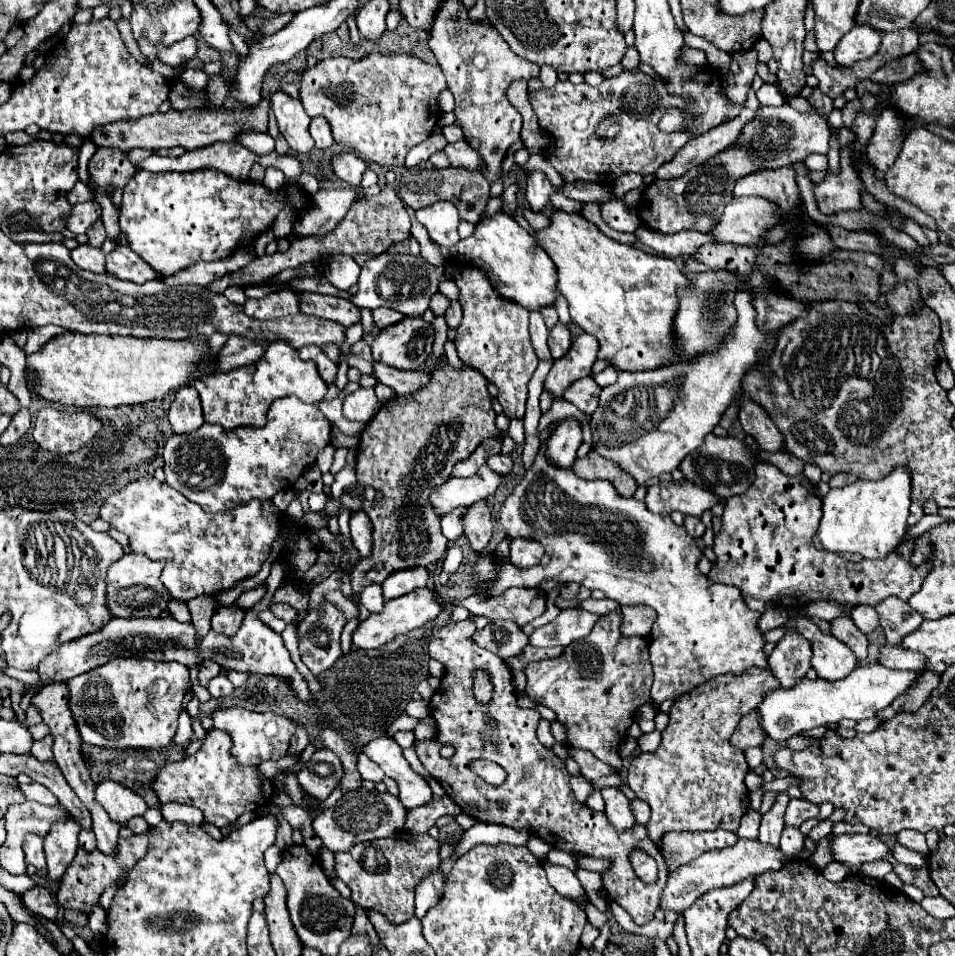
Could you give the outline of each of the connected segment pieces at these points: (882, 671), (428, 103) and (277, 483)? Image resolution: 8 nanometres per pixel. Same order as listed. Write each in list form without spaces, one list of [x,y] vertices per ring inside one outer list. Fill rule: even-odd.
[[[869,664],[869,666],[857,666],[847,678],[841,680],[823,680],[823,678],[801,678],[791,688],[775,688],[771,694],[763,696],[763,702],[755,708],[759,712],[759,724],[761,730],[777,740],[785,742],[795,734],[809,732],[817,726],[835,724],[841,718],[849,720],[865,720],[873,718],[877,710],[883,710],[897,698],[901,692],[905,692],[913,680],[917,678],[915,672],[909,670],[891,670],[881,664]]]
[[[369,54],[361,60],[335,56],[317,62],[303,72],[299,90],[305,112],[311,118],[327,118],[337,144],[351,148],[367,162],[393,168],[403,166],[407,152],[431,136],[441,114],[437,96],[445,88],[447,80],[443,78],[441,66],[427,64],[413,54]]]
[[[287,396],[271,404],[263,428],[243,426],[227,434],[223,426],[205,422],[191,434],[173,434],[163,448],[163,470],[167,484],[205,512],[229,514],[243,502],[253,498],[271,500],[279,490],[293,488],[305,466],[315,464],[317,452],[329,444],[329,438],[331,422],[317,404],[305,404],[295,396]]]

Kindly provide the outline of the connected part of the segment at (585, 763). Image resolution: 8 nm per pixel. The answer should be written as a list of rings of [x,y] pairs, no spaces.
[[[567,748],[569,750],[569,756],[575,758],[575,762],[579,764],[581,768],[581,774],[587,778],[587,780],[599,780],[603,776],[611,776],[611,774],[617,774],[617,768],[613,766],[607,766],[605,762],[601,762],[599,758],[595,758],[591,752],[587,750],[575,750],[575,748]]]

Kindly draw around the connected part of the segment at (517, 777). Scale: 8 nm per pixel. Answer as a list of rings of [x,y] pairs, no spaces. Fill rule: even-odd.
[[[463,620],[463,622],[449,622],[447,626],[443,626],[441,630],[437,630],[431,638],[429,638],[429,654],[431,658],[443,662],[445,666],[445,676],[441,680],[441,686],[435,690],[431,702],[429,702],[429,710],[431,716],[437,722],[437,738],[435,740],[425,740],[425,742],[417,742],[415,750],[417,756],[423,764],[423,768],[437,780],[441,782],[441,786],[445,788],[447,796],[457,802],[457,806],[469,814],[475,820],[481,822],[491,822],[491,824],[501,824],[501,826],[509,826],[515,830],[529,830],[531,834],[539,836],[541,840],[545,840],[549,846],[565,850],[569,854],[585,854],[585,856],[593,856],[593,858],[607,858],[611,860],[611,868],[603,870],[603,886],[609,892],[609,896],[623,906],[629,916],[633,918],[633,922],[637,926],[643,926],[647,922],[653,920],[655,910],[659,908],[659,894],[667,882],[667,864],[665,858],[661,856],[659,848],[647,838],[647,830],[641,824],[635,824],[631,830],[615,830],[615,826],[611,826],[611,822],[607,822],[607,816],[603,812],[593,812],[587,804],[577,802],[569,778],[571,774],[567,772],[565,764],[553,754],[553,750],[545,748],[539,740],[537,740],[537,726],[539,726],[539,712],[537,710],[523,710],[515,704],[517,696],[515,690],[511,686],[511,670],[507,668],[507,664],[497,658],[495,654],[491,654],[489,650],[483,650],[479,646],[475,646],[475,642],[471,642],[471,634],[475,632],[475,624],[471,620]],[[475,670],[485,670],[489,672],[491,680],[493,680],[493,698],[487,704],[481,704],[475,694],[473,694],[473,678],[475,678]],[[485,716],[493,716],[499,726],[491,728],[483,722]],[[451,744],[455,748],[455,754],[451,758],[441,758],[439,750],[441,746]],[[473,758],[491,758],[493,762],[497,762],[501,768],[505,768],[507,772],[507,780],[501,786],[491,786],[485,780],[479,780],[479,776],[475,776],[469,770],[469,762]],[[631,848],[643,848],[647,850],[659,866],[659,878],[653,884],[645,884],[637,878],[637,874],[631,868],[631,862],[627,860],[627,854]]]

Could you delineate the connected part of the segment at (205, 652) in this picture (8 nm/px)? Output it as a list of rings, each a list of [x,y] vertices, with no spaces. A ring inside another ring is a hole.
[[[277,559],[272,564],[270,575],[265,581],[266,595],[251,610],[247,610],[245,620],[243,620],[239,632],[235,634],[235,638],[227,638],[227,636],[221,636],[221,634],[211,630],[203,640],[197,640],[193,624],[181,624],[181,622],[173,620],[171,616],[141,618],[141,620],[139,618],[111,618],[111,622],[107,622],[107,626],[103,626],[103,630],[99,630],[97,634],[77,638],[75,642],[63,642],[63,646],[59,646],[59,650],[51,652],[49,656],[45,656],[39,662],[37,672],[43,680],[61,682],[61,680],[69,680],[77,674],[89,672],[91,668],[101,666],[103,662],[109,662],[117,656],[177,660],[177,662],[181,662],[189,668],[195,668],[195,664],[201,664],[203,660],[215,660],[219,666],[229,668],[229,670],[259,672],[259,674],[273,674],[273,676],[287,678],[293,686],[293,692],[295,692],[297,698],[311,700],[311,692],[307,688],[307,682],[297,672],[297,668],[295,668],[295,664],[293,664],[287,648],[285,648],[281,634],[277,634],[273,628],[269,628],[267,624],[263,624],[259,620],[259,613],[269,609],[274,592],[283,582],[286,570],[286,562],[282,559]]]

